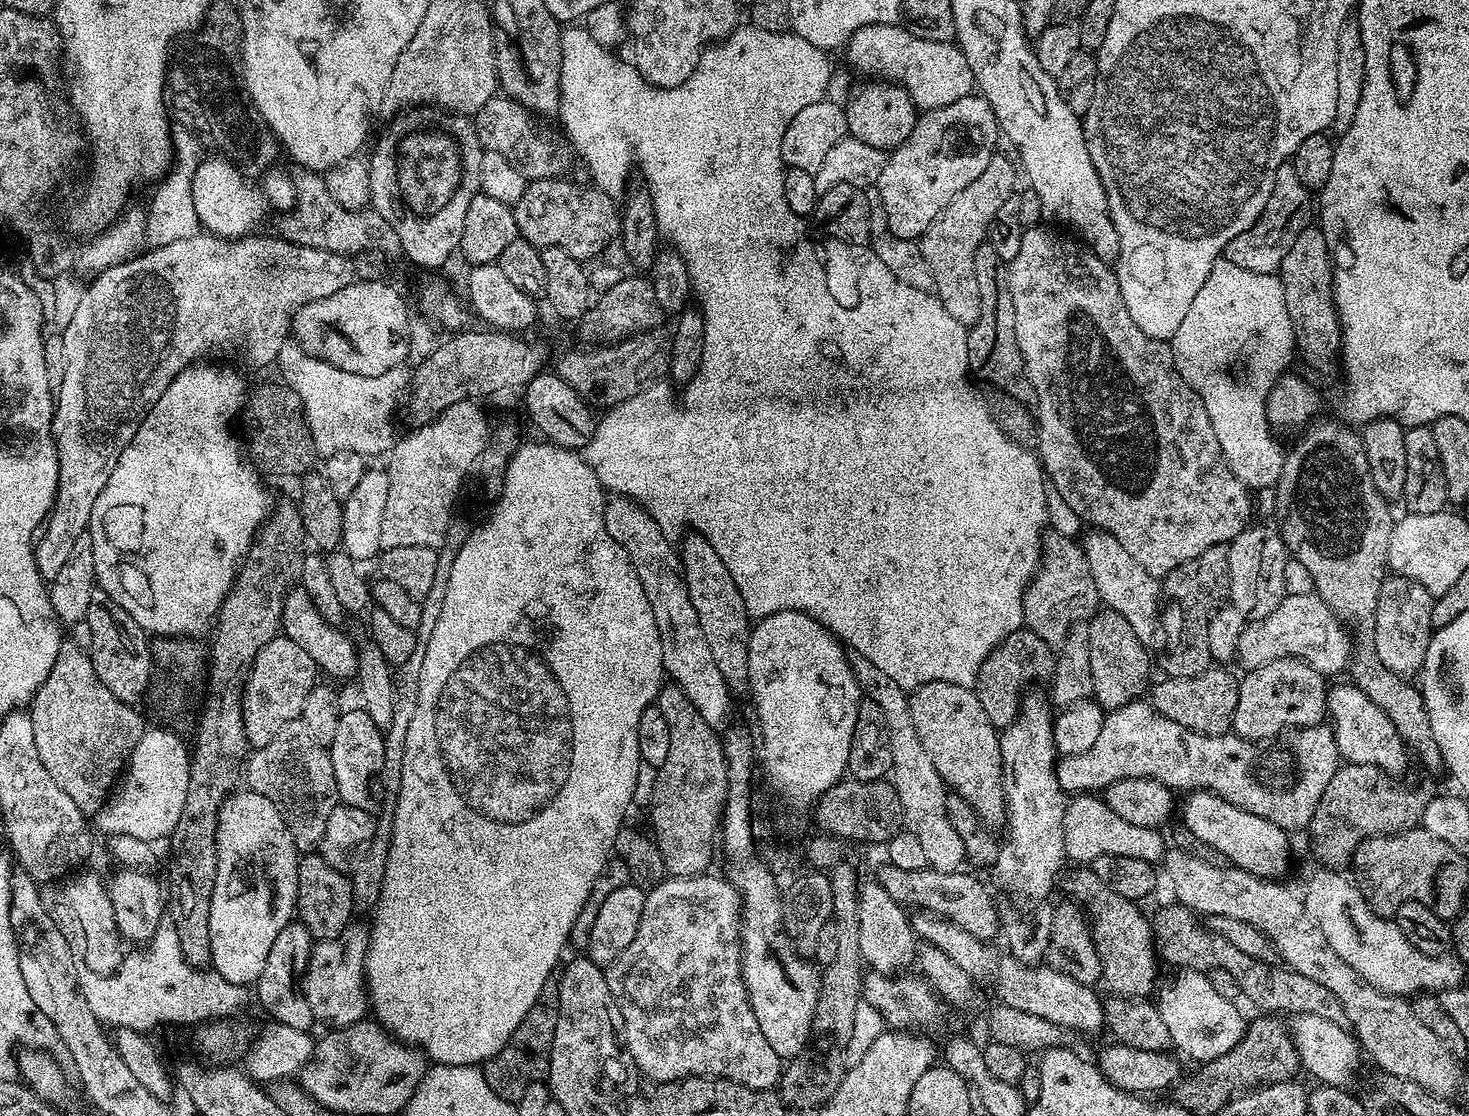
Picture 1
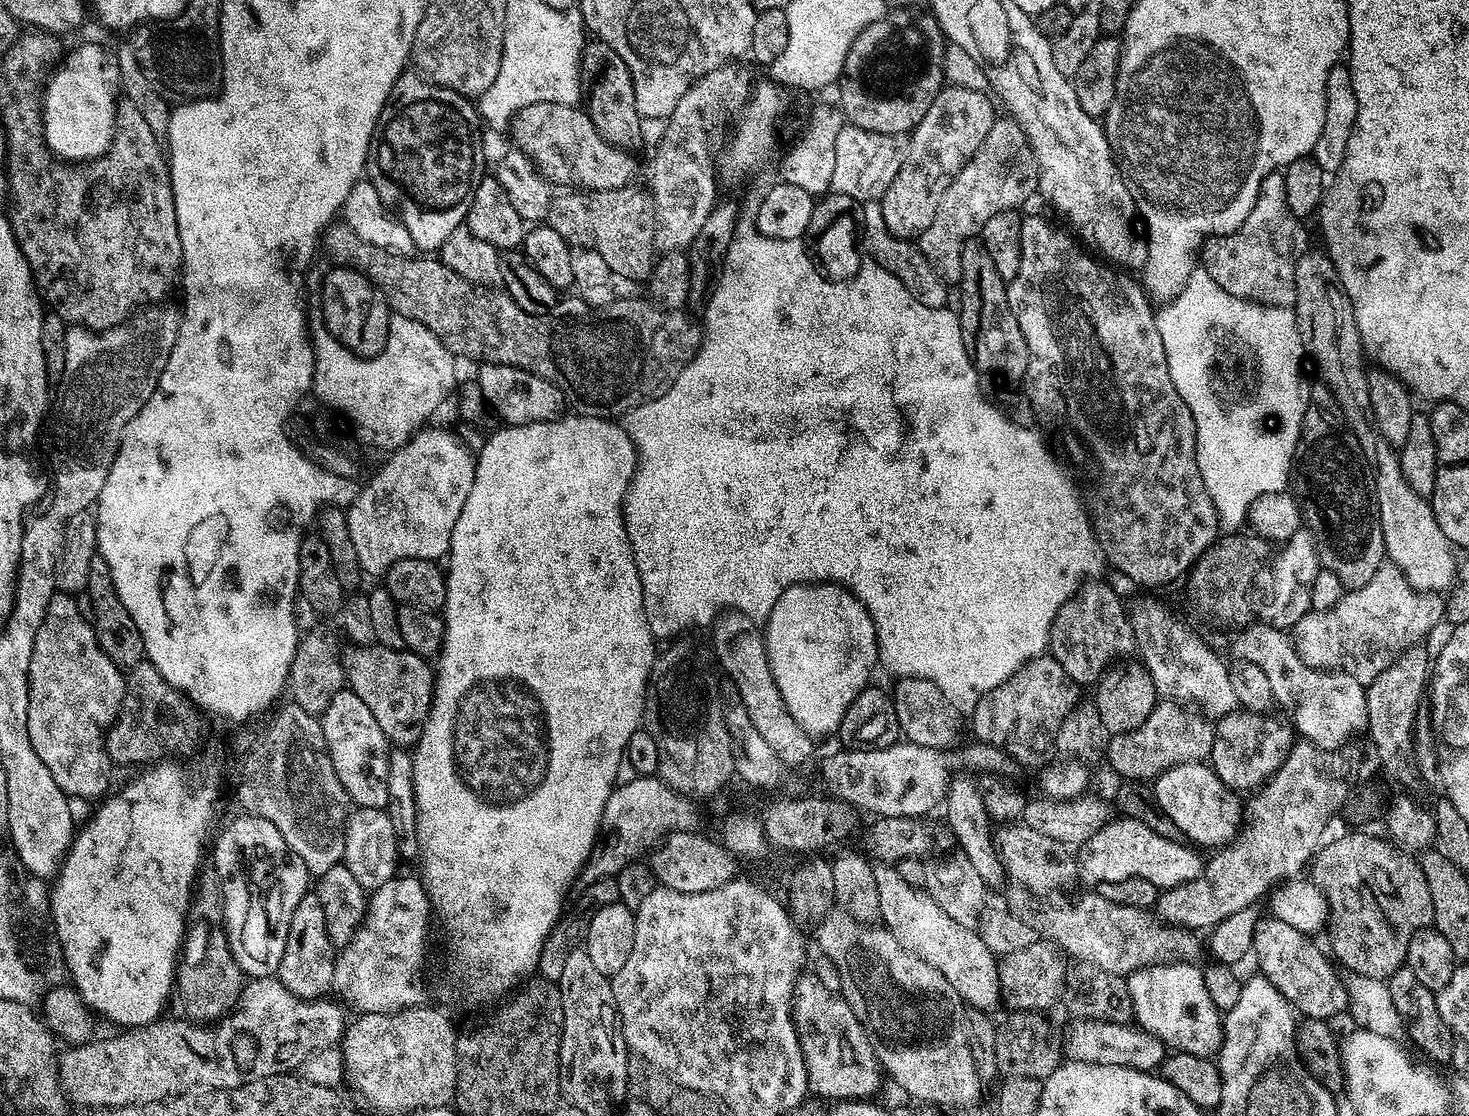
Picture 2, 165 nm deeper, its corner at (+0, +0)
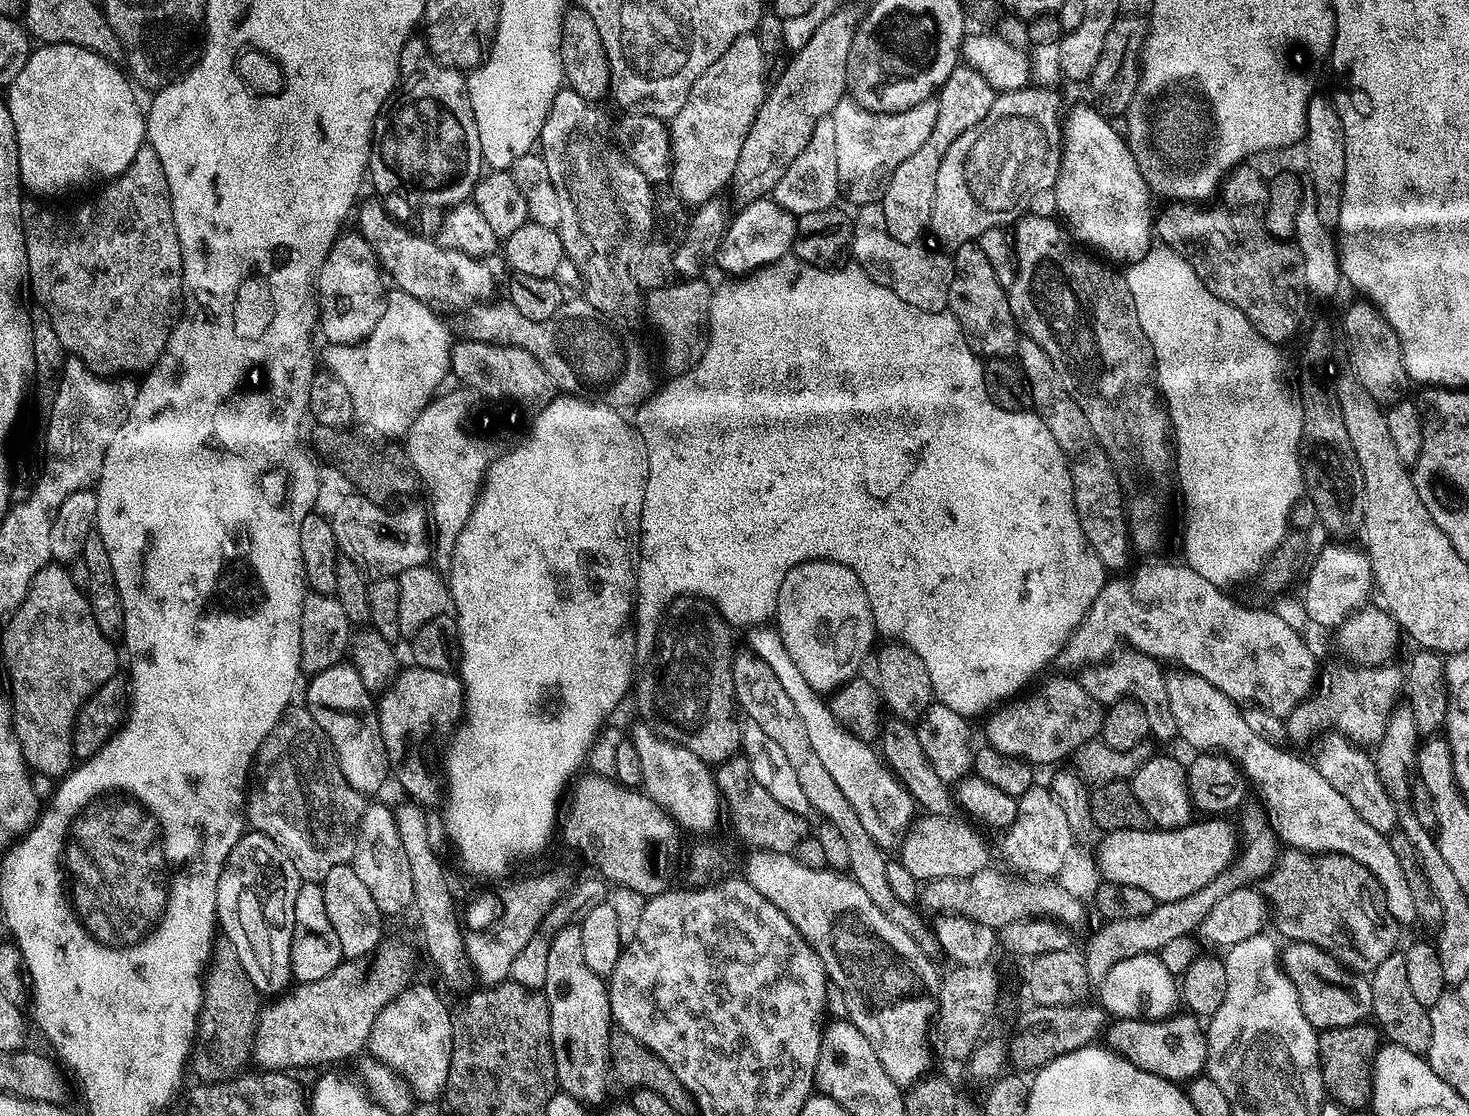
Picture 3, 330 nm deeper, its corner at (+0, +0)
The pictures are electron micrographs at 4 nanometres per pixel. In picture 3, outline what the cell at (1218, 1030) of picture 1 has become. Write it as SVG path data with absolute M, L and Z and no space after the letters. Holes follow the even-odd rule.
M1143 952L1134 958L1118 962L1108 971L1106 978L1099 981L1098 1003L1108 1011L1109 1017L1126 1020L1163 1020L1178 1008L1178 980L1159 955Z

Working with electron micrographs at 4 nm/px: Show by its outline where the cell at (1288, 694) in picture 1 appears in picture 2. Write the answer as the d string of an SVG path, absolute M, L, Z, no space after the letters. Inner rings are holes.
M1240 710L1227 712L1225 716L1219 717L1214 728L1216 741L1212 743L1210 767L1216 777L1233 790L1255 789L1263 785L1275 772L1280 771L1280 766L1294 743L1294 732L1289 725L1288 729L1276 720L1263 720L1254 711L1256 710L1244 710L1244 713L1240 713Z

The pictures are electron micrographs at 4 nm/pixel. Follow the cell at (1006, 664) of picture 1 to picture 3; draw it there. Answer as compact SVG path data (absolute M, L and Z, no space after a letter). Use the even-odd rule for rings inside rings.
M1060 678L1048 685L1044 696L1028 700L1004 712L988 728L987 743L1002 754L1017 756L1033 766L1056 764L1076 753L1104 731L1105 705L1099 704L1080 685L1079 679Z

